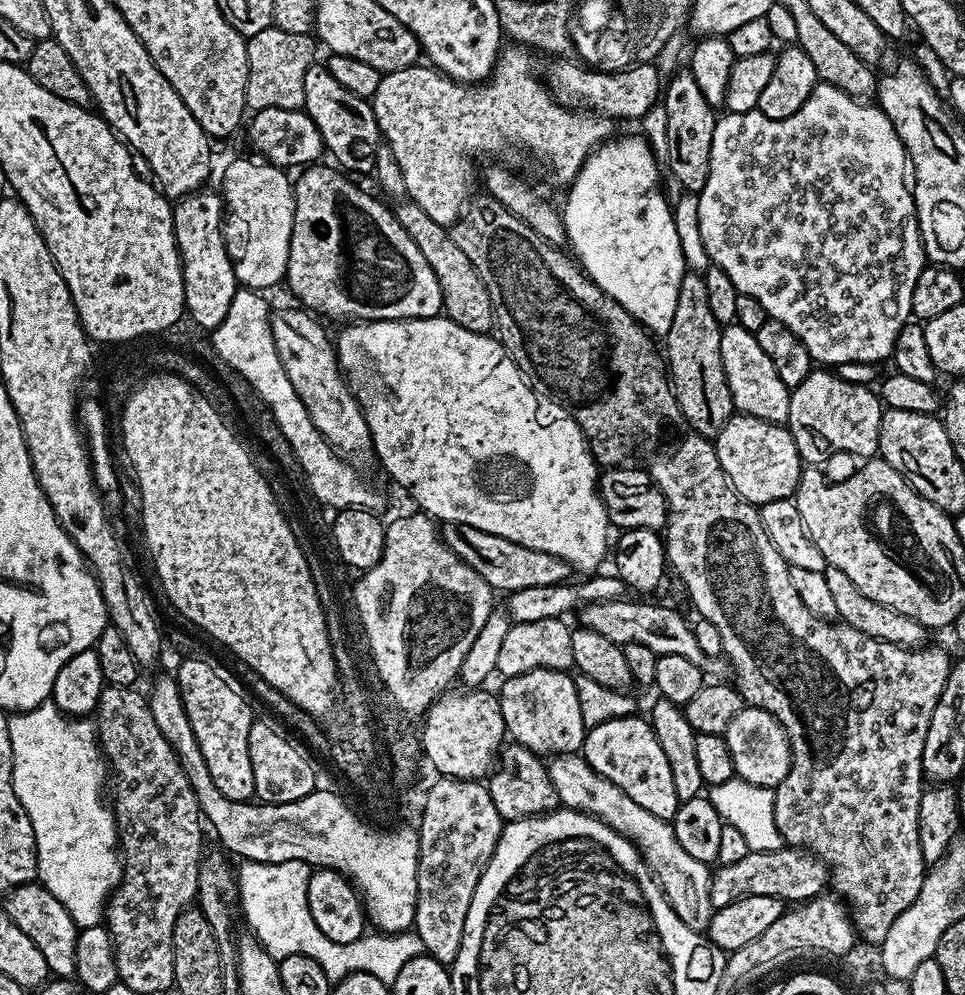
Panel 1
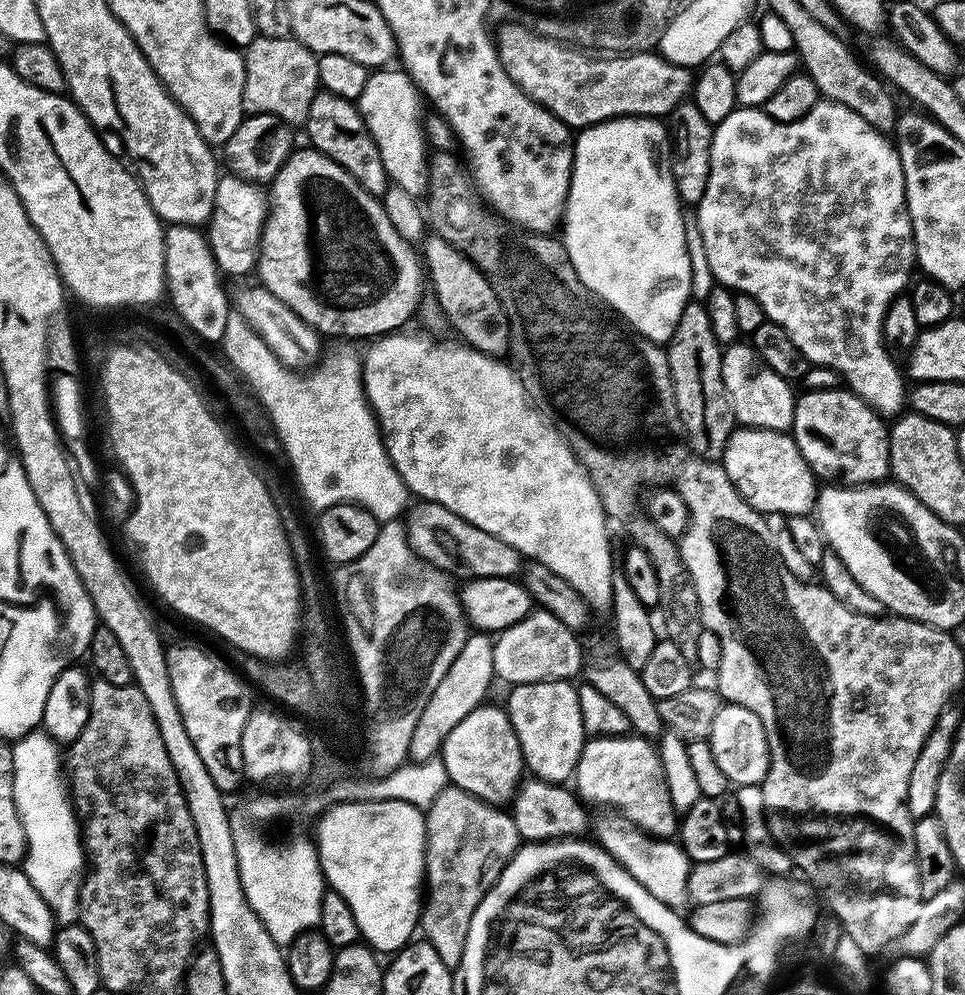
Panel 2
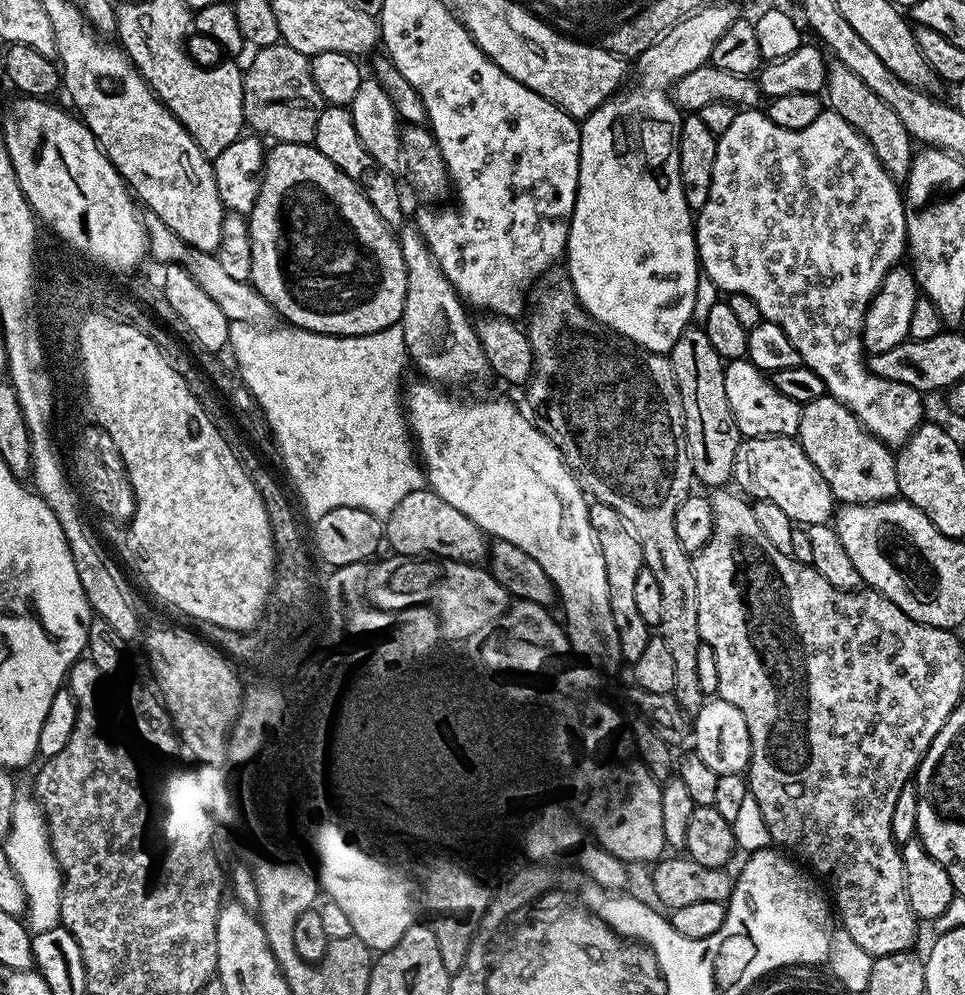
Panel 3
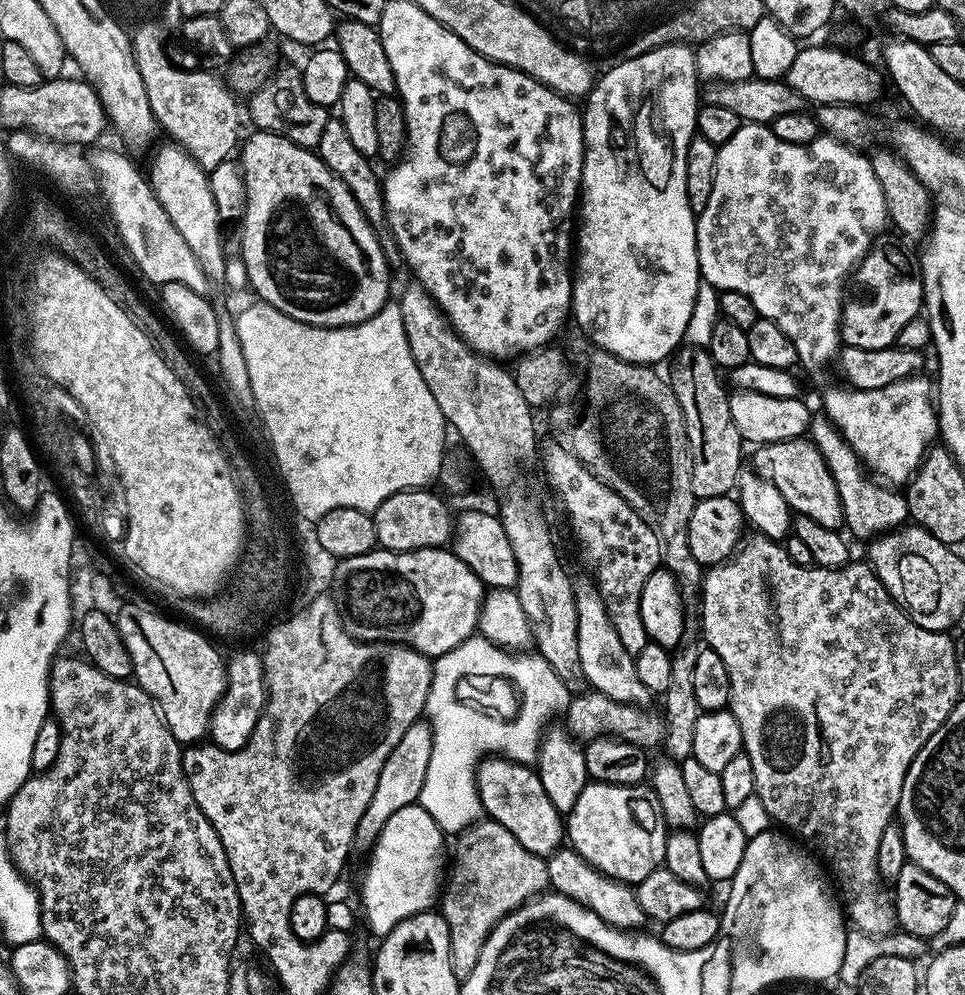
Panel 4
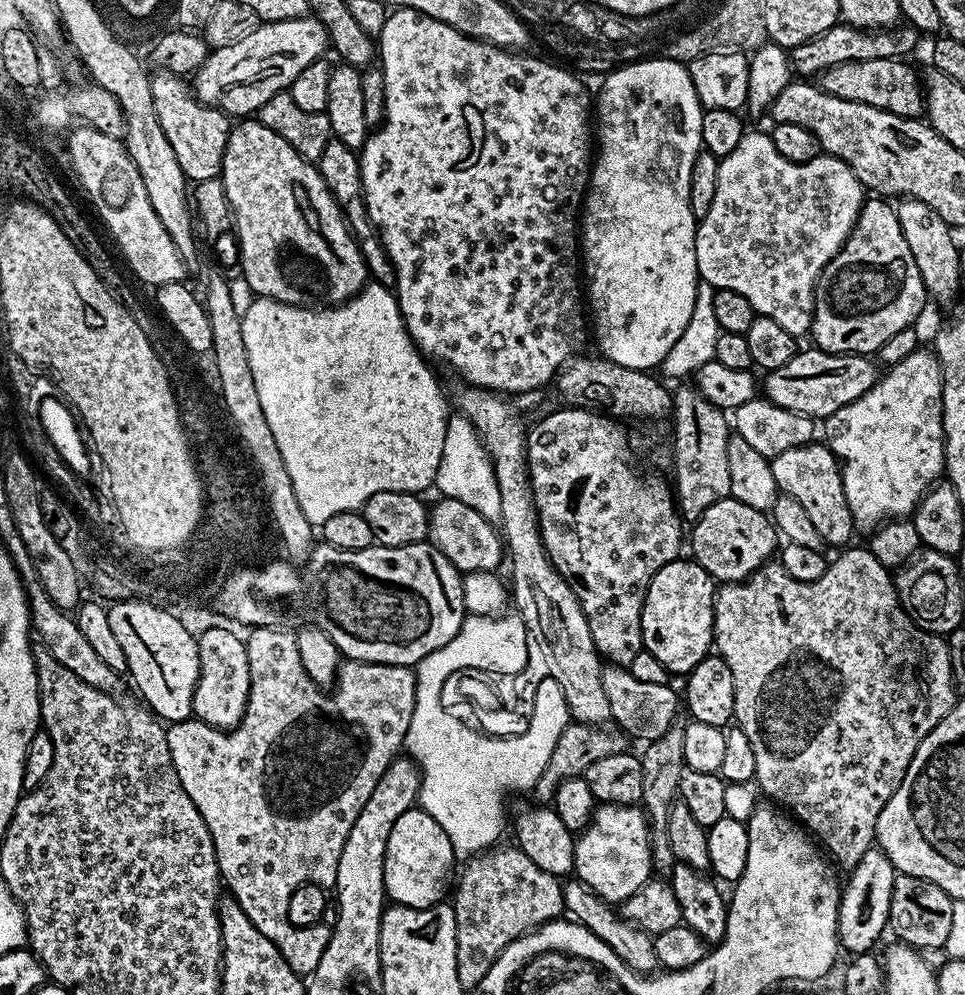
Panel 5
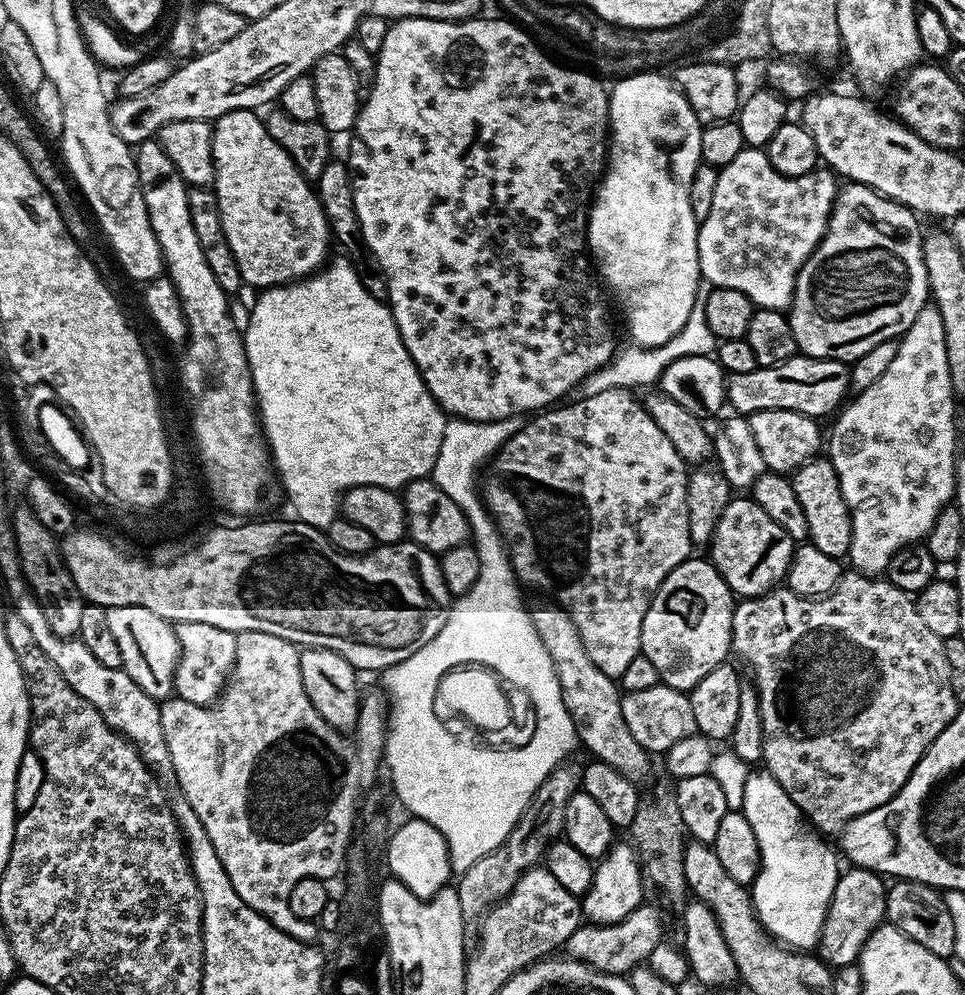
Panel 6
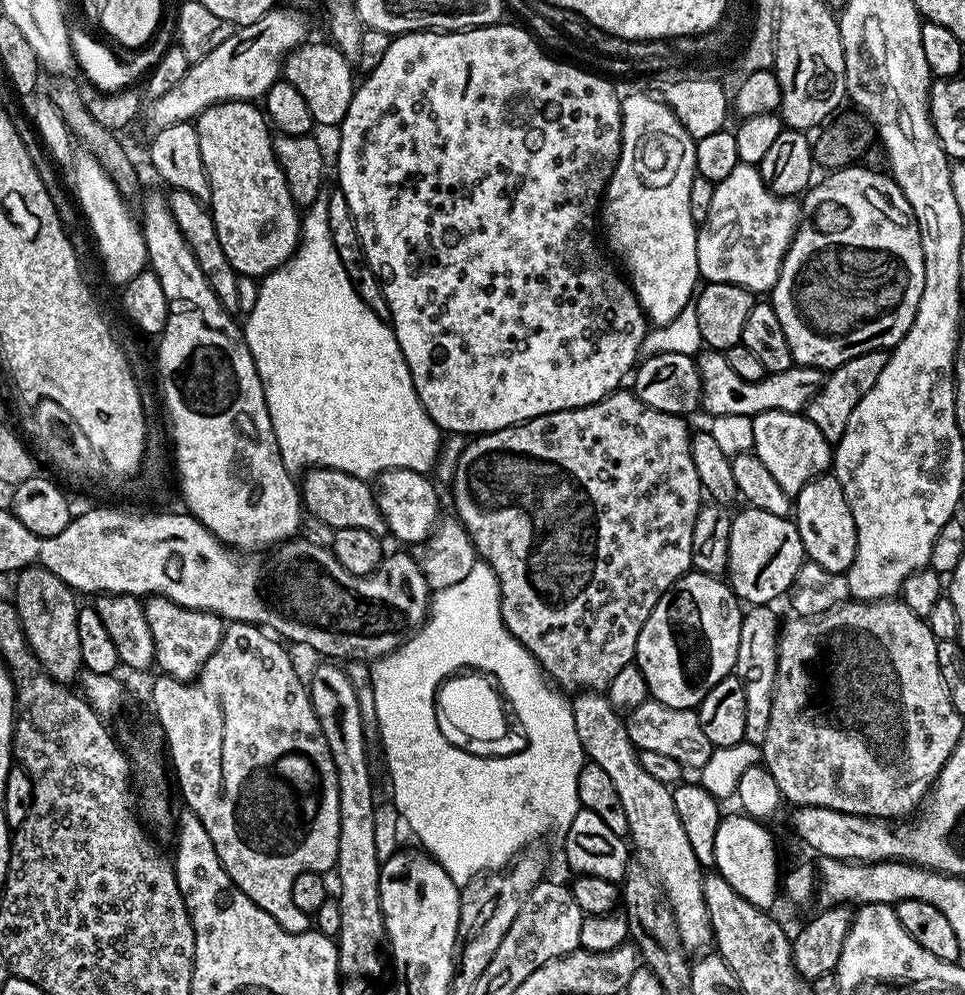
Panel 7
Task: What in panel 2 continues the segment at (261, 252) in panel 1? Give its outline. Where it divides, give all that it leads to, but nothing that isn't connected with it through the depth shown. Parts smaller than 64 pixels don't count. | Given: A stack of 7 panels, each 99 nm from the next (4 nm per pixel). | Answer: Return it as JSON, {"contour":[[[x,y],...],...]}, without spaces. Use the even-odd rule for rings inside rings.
{"contour":[[[233,174],[221,175],[216,184],[214,210],[206,225],[206,235],[223,275],[242,276],[259,263],[260,238],[268,218],[269,195],[256,182]]]}

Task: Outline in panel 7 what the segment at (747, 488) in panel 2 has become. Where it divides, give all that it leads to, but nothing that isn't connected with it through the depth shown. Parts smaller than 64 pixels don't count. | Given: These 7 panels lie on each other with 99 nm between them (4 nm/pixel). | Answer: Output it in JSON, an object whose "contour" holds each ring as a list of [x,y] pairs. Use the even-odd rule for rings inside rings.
{"contour":[[[835,474],[815,476],[794,498],[794,519],[796,529],[802,538],[805,557],[811,563],[822,566],[822,570],[847,573],[848,567],[854,562],[854,554],[858,550],[858,534],[854,526],[854,514],[850,514],[850,502],[846,502],[846,494]]]}

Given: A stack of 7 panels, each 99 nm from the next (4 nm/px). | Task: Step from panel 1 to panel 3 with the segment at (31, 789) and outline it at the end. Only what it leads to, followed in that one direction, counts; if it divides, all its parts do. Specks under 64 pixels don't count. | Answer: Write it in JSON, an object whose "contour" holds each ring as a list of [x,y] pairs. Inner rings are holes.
{"contour":[[[18,798],[14,802],[14,810],[12,811],[12,829],[9,830],[7,836],[2,840],[2,851],[6,854],[6,858],[10,858],[10,866],[14,870],[14,874],[18,874],[18,882],[22,884],[22,890],[26,896],[28,903],[26,909],[26,924],[33,933],[45,932],[60,924],[60,889],[62,887],[62,873],[60,864],[54,858],[52,853],[52,843],[48,841],[48,830],[44,813],[41,812],[39,803],[35,799]]]}

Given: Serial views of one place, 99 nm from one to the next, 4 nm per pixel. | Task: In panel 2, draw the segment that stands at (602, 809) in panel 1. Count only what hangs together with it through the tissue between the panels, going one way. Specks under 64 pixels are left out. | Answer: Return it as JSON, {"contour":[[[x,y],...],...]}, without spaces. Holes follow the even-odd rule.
{"contour":[[[608,815],[612,816],[600,816],[597,820],[595,817],[594,820],[595,839],[600,847],[605,848],[635,880],[642,882],[642,886],[646,886],[646,890],[650,890],[650,894],[654,894],[658,902],[677,910],[683,909],[683,904],[689,903],[688,875],[693,862],[681,845],[672,838],[649,836],[647,832],[631,824],[625,816]]]}

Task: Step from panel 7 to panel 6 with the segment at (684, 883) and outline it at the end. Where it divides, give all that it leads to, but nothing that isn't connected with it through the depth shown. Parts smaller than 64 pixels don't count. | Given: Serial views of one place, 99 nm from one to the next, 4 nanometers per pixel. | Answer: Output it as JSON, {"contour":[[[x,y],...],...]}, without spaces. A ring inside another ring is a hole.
{"contour":[[[544,602],[541,608],[531,609],[532,625],[539,634],[542,646],[550,654],[560,679],[560,689],[566,710],[576,727],[576,739],[595,759],[606,762],[626,774],[626,778],[643,782],[651,770],[650,754],[630,734],[626,718],[622,718],[622,692],[617,681],[611,676],[602,674],[586,654],[582,640],[574,622],[569,616],[551,602]]]}

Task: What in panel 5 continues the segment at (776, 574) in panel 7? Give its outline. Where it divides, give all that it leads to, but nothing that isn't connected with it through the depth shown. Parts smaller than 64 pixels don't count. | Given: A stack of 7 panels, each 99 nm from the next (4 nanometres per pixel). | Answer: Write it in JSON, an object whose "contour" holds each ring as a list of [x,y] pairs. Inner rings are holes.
{"contour":[[[734,499],[719,500],[710,506],[690,528],[691,559],[702,566],[717,582],[739,582],[769,563],[778,552],[775,524],[765,513]],[[692,528],[692,532],[691,532]]]}

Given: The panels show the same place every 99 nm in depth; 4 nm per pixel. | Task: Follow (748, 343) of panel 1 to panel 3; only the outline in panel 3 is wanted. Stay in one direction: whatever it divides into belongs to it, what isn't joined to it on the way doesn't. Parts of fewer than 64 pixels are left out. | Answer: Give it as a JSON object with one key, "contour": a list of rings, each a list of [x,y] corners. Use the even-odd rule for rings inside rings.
{"contour":[[[747,358],[730,360],[724,365],[726,382],[726,402],[730,402],[730,414],[738,426],[741,437],[749,436],[791,436],[800,431],[801,404],[786,398],[772,385],[771,379],[755,368]]]}

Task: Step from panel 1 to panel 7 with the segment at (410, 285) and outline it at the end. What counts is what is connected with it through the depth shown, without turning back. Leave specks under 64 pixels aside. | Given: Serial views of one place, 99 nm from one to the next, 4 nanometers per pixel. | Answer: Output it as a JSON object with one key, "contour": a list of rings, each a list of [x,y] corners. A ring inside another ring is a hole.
{"contour":[[[223,100],[200,113],[194,123],[212,191],[211,216],[223,253],[240,276],[263,278],[295,254],[302,219],[276,161],[269,121],[255,103]]]}

